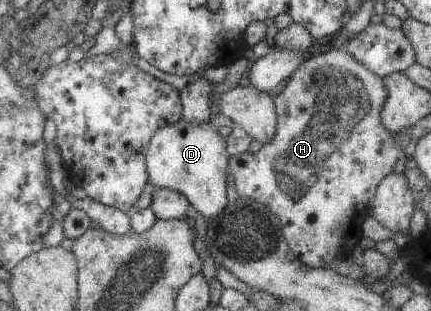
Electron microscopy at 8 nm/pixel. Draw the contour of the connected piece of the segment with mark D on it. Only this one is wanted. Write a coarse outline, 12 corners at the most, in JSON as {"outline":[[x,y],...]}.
{"outline":[[180,119],[151,136],[155,188],[185,196],[209,224],[228,204],[225,140]]}

